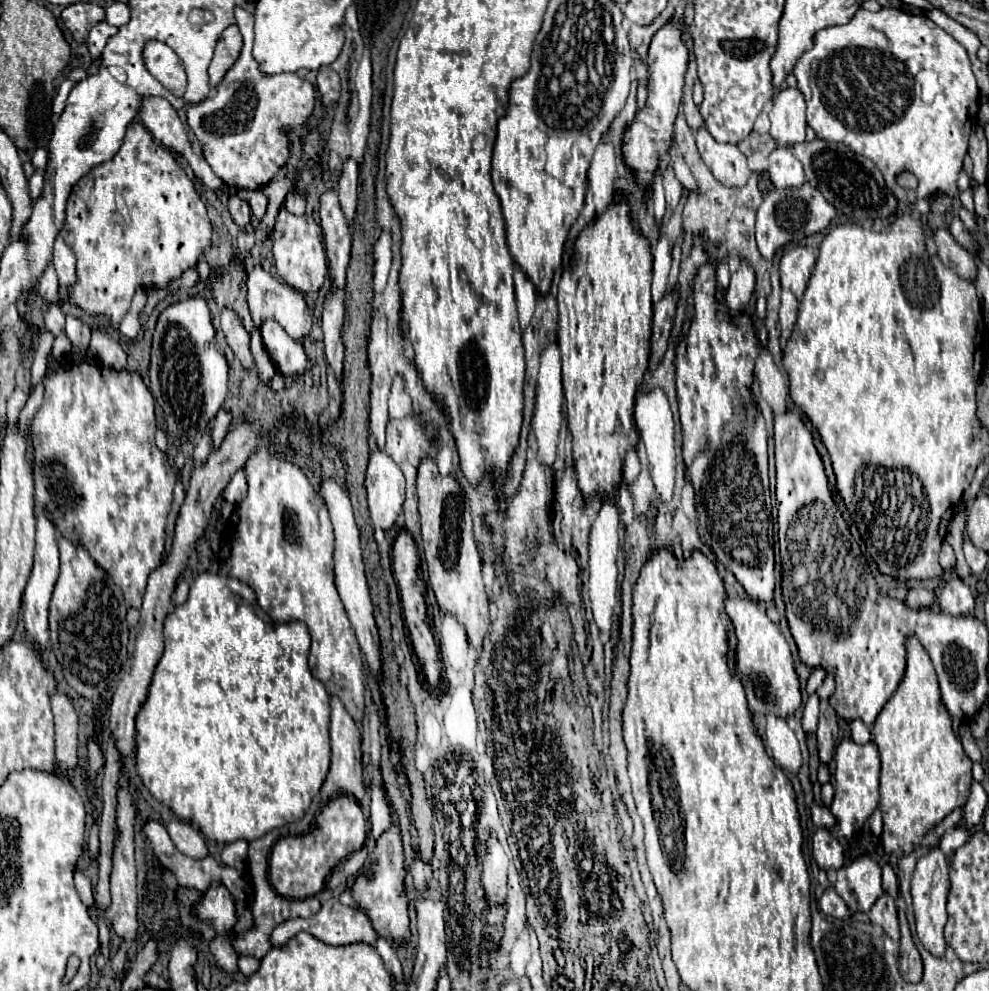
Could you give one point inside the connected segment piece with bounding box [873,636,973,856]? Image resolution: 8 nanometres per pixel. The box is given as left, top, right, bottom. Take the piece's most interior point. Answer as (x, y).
(925, 773)

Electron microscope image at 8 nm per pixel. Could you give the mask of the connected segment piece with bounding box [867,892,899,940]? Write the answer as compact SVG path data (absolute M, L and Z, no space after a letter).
M887 892L881 894L867 914L869 914L871 924L881 926L887 936L891 936L893 940L899 940L899 922L897 922L895 898L891 898Z

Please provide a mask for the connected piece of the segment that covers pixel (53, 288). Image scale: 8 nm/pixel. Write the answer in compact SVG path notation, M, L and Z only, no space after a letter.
M49 264L49 268L43 272L37 290L39 290L39 296L47 304L57 304L57 300L59 300L59 280L57 280L53 264Z

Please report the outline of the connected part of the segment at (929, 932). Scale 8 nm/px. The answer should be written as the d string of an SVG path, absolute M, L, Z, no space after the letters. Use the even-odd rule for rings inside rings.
M933 848L927 856L923 856L917 862L917 868L913 872L911 880L911 896L913 896L913 908L915 908L915 918L917 918L917 934L921 944L937 958L945 956L945 938L943 938L943 928L947 924L947 896L949 896L949 868L943 852L939 848Z

